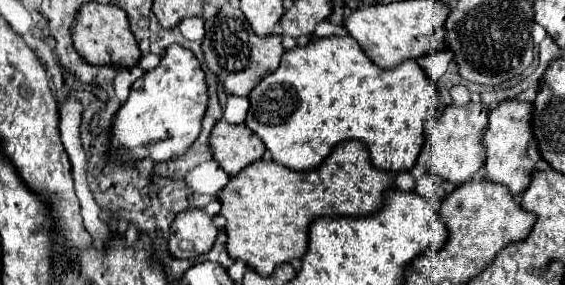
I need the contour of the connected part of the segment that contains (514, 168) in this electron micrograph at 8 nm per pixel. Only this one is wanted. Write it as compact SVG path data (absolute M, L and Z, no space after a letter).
M503 100L489 112L489 126L485 132L485 180L505 184L515 196L519 196L531 182L533 170L541 160L533 130L531 130L533 104L525 100Z

